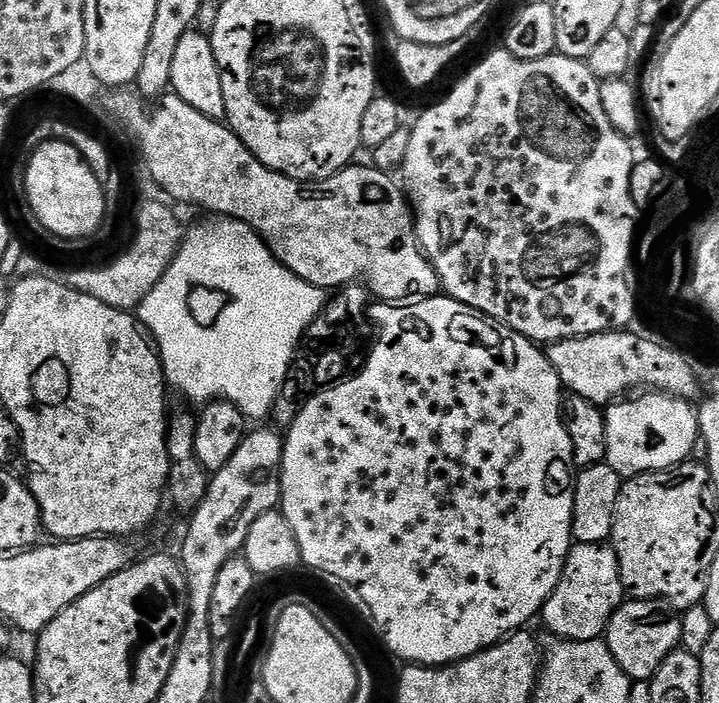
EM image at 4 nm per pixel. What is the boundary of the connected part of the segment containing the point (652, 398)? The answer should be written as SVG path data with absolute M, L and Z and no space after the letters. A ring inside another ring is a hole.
M648 390L613 403L605 411L604 421L604 459L621 478L641 476L643 472L661 472L685 463L692 456L700 435L697 409L679 396L669 396L667 392L655 390ZM644 394L645 396L640 396Z

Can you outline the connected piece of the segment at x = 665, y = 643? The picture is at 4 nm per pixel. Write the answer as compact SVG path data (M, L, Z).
M628 598L620 605L619 610L609 618L606 643L610 654L614 654L618 666L622 666L622 670L628 675L629 680L633 682L637 680L651 681L658 670L658 666L662 666L662 662L666 662L668 655L681 647L680 635L683 634L684 628L675 615L679 616L665 601Z

